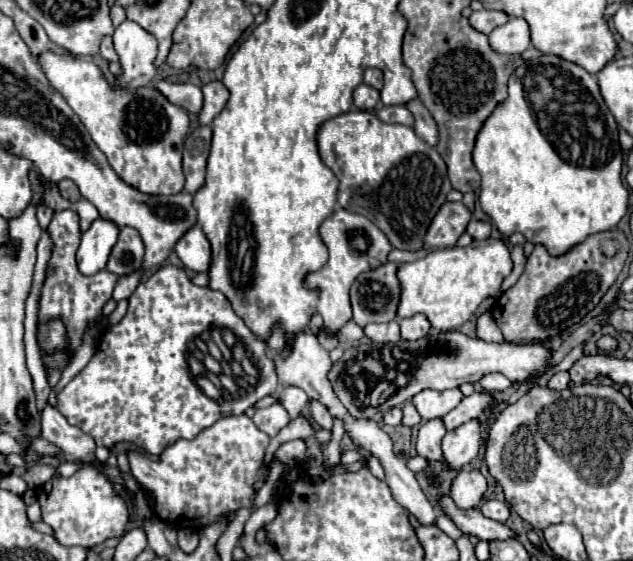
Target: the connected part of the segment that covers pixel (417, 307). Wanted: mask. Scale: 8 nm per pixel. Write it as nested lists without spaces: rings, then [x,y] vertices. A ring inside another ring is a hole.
[[[474,240],[466,248],[440,248],[420,260],[400,266],[402,284],[398,318],[426,314],[436,330],[454,330],[462,326],[486,298],[500,296],[502,280],[512,270],[510,248],[504,240]]]

